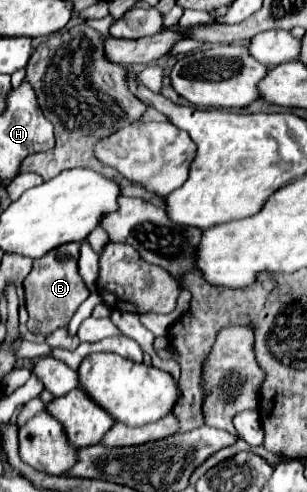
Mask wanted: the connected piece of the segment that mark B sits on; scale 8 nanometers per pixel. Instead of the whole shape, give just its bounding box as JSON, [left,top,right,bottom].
[23,243,89,335]

